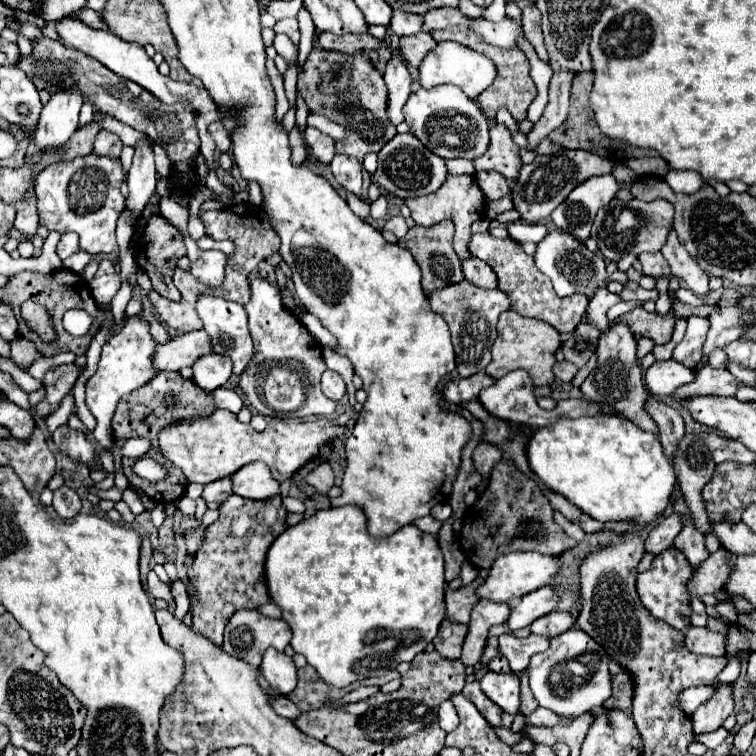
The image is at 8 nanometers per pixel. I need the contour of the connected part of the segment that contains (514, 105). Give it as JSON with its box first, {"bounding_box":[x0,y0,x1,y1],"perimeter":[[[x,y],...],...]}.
{"bounding_box":[432,26,536,120],"perimeter":[[[448,26],[444,30],[434,30],[432,32],[432,38],[436,42],[442,42],[442,40],[454,40],[454,42],[460,42],[484,56],[488,56],[490,60],[494,60],[496,64],[496,80],[490,84],[490,88],[486,88],[476,100],[484,112],[486,118],[494,118],[496,112],[500,108],[506,108],[514,120],[524,120],[526,118],[526,110],[530,106],[530,102],[536,98],[536,86],[530,78],[530,66],[528,66],[528,58],[524,56],[524,52],[520,50],[502,50],[502,48],[494,48],[494,46],[488,46],[480,40],[480,36],[476,36],[474,32],[470,32],[466,26]]]}

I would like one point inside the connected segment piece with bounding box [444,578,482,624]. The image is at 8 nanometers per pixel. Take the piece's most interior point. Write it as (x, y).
(459, 602)

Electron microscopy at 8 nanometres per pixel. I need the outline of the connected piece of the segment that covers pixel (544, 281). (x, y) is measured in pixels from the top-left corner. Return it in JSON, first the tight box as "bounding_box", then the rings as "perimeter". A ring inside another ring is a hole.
{"bounding_box":[468,232,588,334],"perimeter":[[[482,232],[482,234],[472,234],[468,250],[474,258],[484,260],[496,272],[498,290],[502,290],[506,296],[510,296],[510,310],[514,310],[526,318],[542,320],[542,322],[550,324],[552,328],[556,328],[560,334],[570,334],[578,326],[578,322],[586,310],[588,298],[584,294],[572,294],[566,298],[556,296],[552,282],[536,268],[534,258],[524,252],[522,244],[518,244],[512,238],[498,240],[498,238],[492,238],[488,232]]]}

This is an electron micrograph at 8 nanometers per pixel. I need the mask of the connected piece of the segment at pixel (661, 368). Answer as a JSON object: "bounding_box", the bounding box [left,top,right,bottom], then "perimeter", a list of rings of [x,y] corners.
{"bounding_box":[646,360,694,400],"perimeter":[[[656,360],[650,368],[646,368],[646,390],[656,400],[668,398],[678,386],[688,384],[692,380],[694,372],[676,360]]]}

